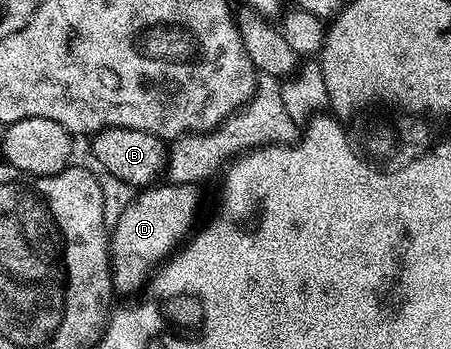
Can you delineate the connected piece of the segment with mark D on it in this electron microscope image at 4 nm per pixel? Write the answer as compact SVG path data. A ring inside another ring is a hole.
M169 182L168 187L160 186L152 185L141 190L126 205L111 228L112 285L119 294L121 291L124 295L135 296L149 282L153 272L173 254L174 249L185 242L186 236L193 230L192 222L200 207L200 195L196 192L199 190L191 183Z

